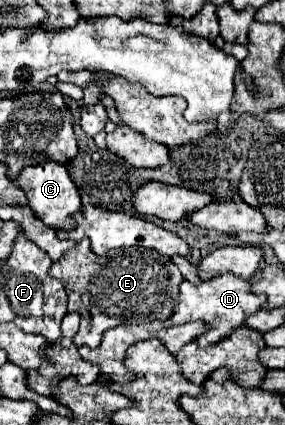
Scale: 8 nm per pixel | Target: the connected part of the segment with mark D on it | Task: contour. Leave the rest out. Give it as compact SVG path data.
M220 274L202 284L192 284L192 282L184 280L180 286L180 302L176 306L174 316L168 320L168 324L182 324L182 322L194 322L194 320L208 322L210 330L206 334L202 334L196 342L200 346L216 344L222 338L226 338L230 334L230 330L242 326L246 322L246 318L256 314L262 308L262 304L266 302L266 298L258 298L250 290L250 286L252 286L252 282L242 280L234 274Z

